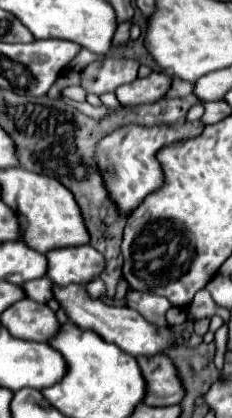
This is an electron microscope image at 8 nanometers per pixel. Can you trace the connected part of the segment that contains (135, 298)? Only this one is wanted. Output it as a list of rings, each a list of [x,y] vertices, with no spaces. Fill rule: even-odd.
[[[127,292],[127,302],[129,308],[141,312],[149,322],[157,324],[157,326],[165,326],[165,312],[171,308],[171,302],[167,302],[167,298],[159,298],[155,294],[141,294],[141,292]]]

